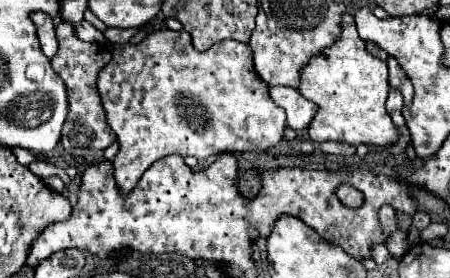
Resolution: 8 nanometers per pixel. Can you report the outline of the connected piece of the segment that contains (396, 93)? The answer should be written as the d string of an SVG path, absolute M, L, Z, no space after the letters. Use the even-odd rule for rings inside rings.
M391 88L389 98L387 98L387 112L389 112L389 116L393 118L393 124L395 124L395 126L403 126L403 114L401 114L401 108L403 108L403 96L401 96L401 90L399 90L399 88Z

